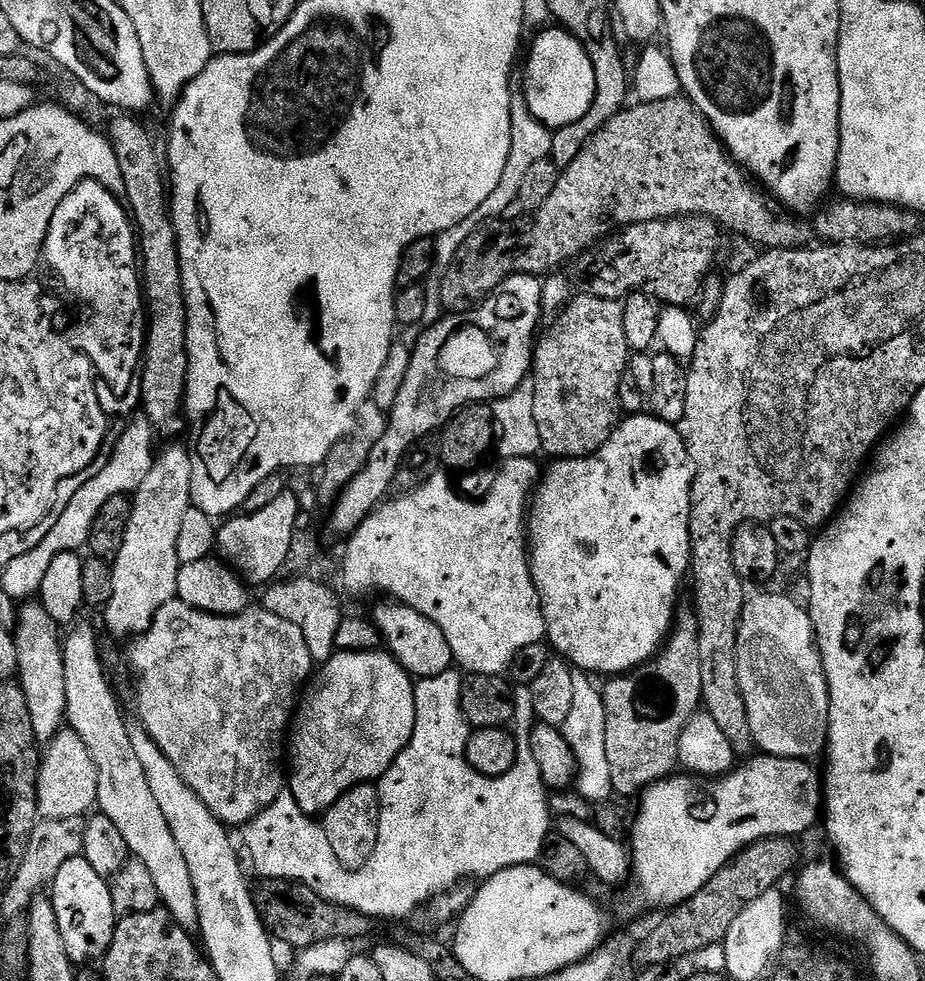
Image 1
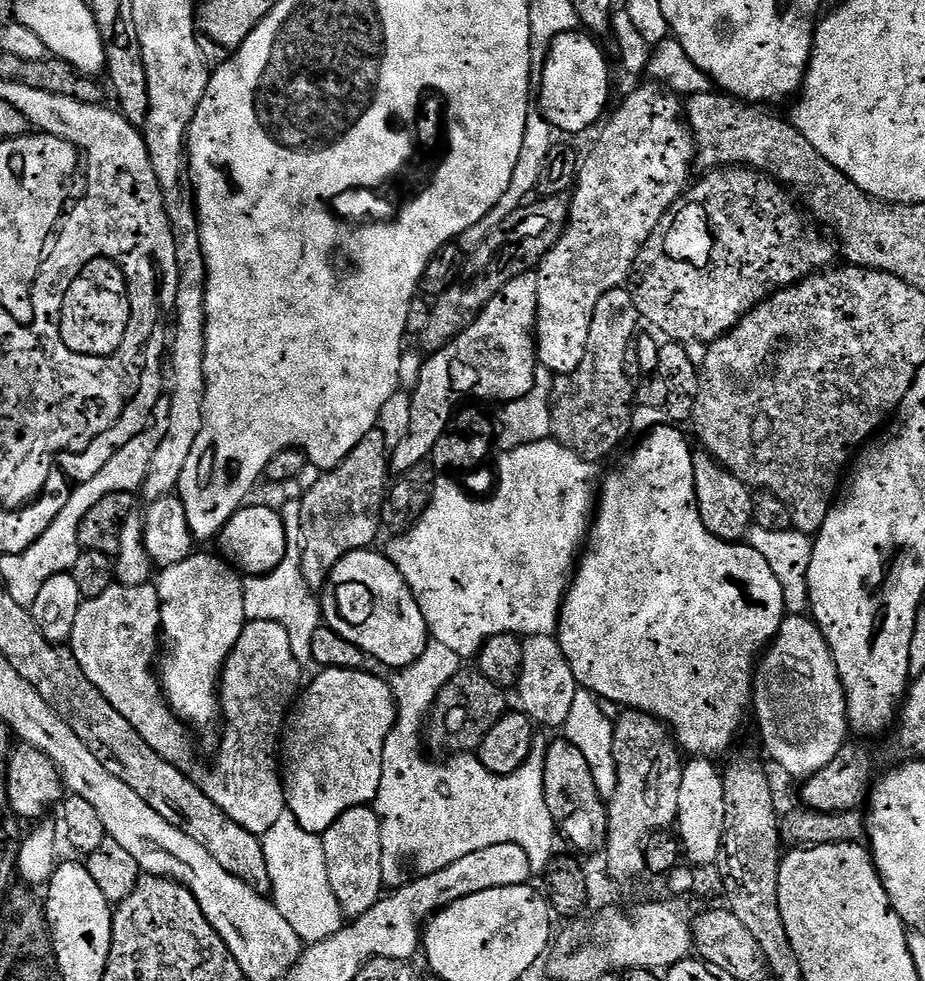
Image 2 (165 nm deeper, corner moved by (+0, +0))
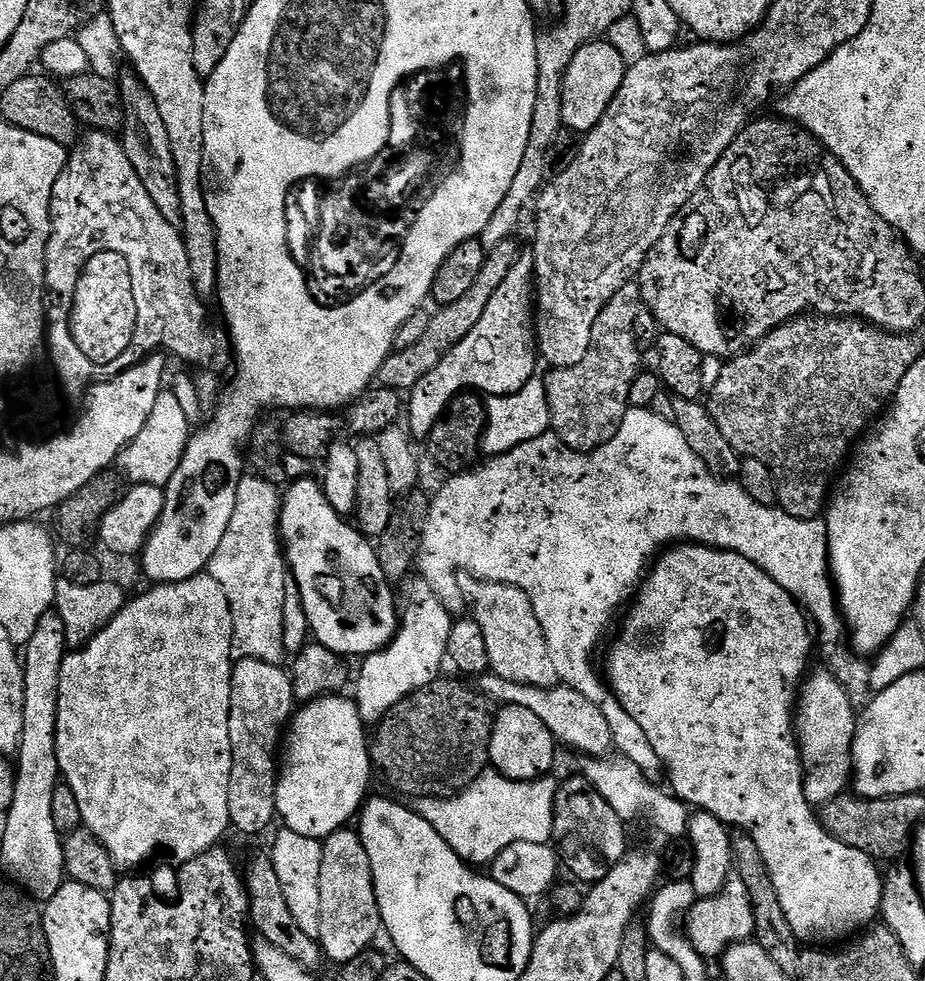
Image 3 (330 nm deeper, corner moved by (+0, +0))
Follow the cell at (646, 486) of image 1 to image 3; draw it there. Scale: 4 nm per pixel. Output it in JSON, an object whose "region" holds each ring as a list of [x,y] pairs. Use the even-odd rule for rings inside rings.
{"region":[[[684,542],[679,546],[669,547],[655,561],[654,567],[647,573],[639,589],[635,604],[620,641],[612,648],[612,657],[608,660],[607,679],[610,681],[611,691],[615,692],[622,702],[626,714],[630,714],[630,718],[634,718],[638,726],[642,726],[650,746],[654,746],[654,754],[658,754],[666,773],[666,780],[672,783],[671,791],[676,799],[683,800],[693,809],[709,812],[726,826],[740,828],[736,830],[746,834],[754,842],[754,846],[758,846],[758,854],[762,854],[762,862],[766,862],[766,870],[770,870],[770,882],[774,882],[778,902],[782,902],[782,914],[786,914],[790,930],[794,930],[794,934],[801,942],[840,940],[843,936],[851,937],[867,929],[875,921],[872,919],[875,916],[877,919],[881,915],[880,903],[884,897],[884,882],[882,872],[876,869],[879,868],[877,861],[862,854],[862,850],[854,850],[854,846],[838,842],[838,838],[829,834],[804,793],[804,765],[800,762],[794,713],[798,708],[798,689],[809,671],[808,655],[811,654],[812,648],[814,652],[814,632],[810,627],[809,617],[802,611],[800,603],[786,590],[782,590],[782,586],[778,586],[778,582],[774,582],[770,574],[766,574],[761,568],[754,566],[754,562],[742,558],[737,552],[705,548],[702,544]]]}

